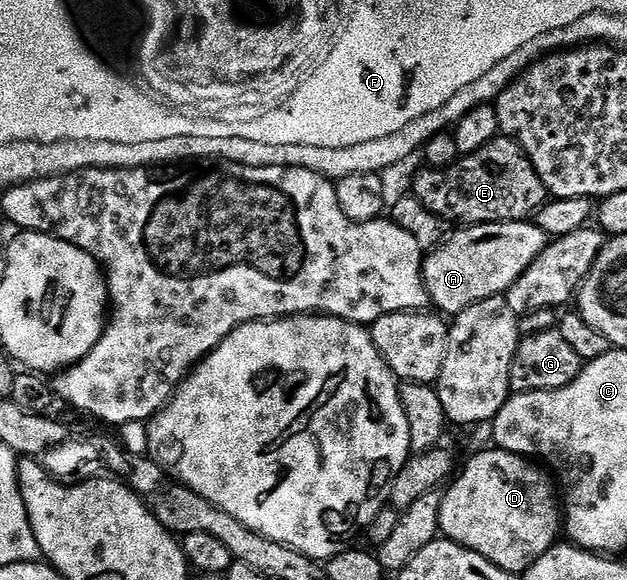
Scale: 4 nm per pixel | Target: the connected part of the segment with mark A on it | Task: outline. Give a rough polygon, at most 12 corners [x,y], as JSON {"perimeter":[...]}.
{"perimeter":[[531,220],[460,227],[424,258],[444,315],[507,294],[550,240]]}

